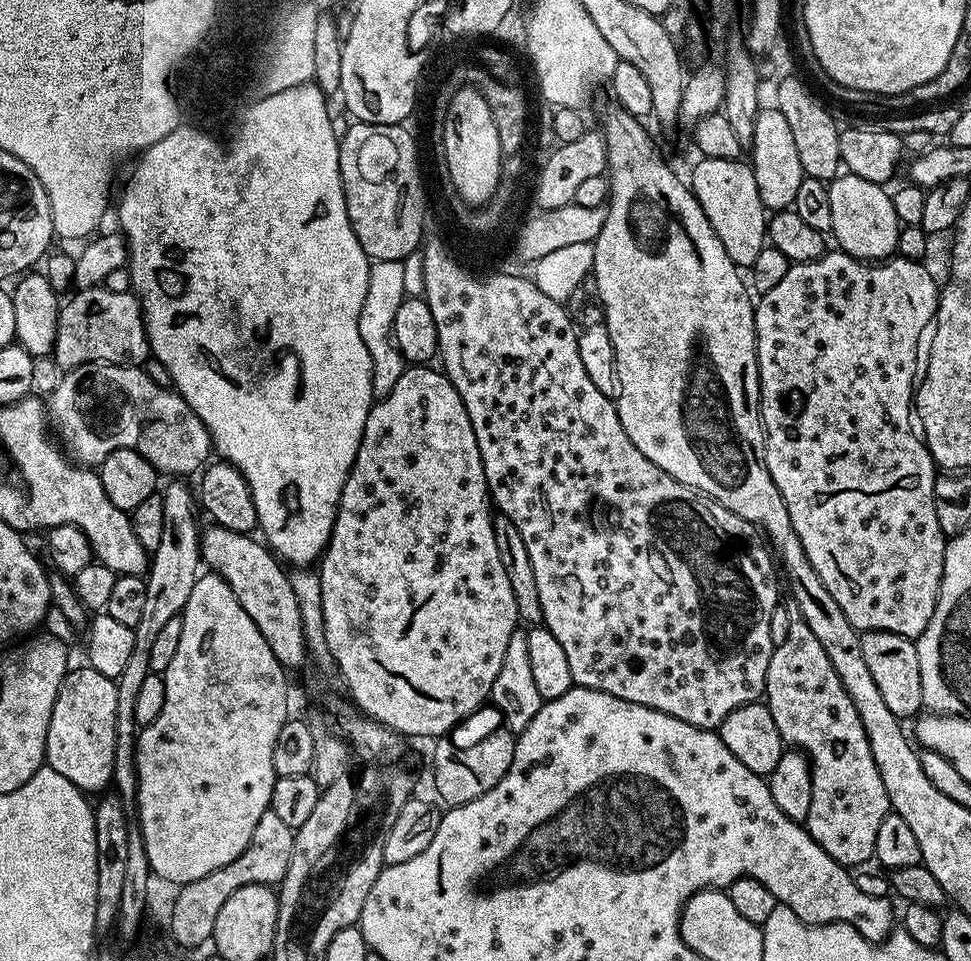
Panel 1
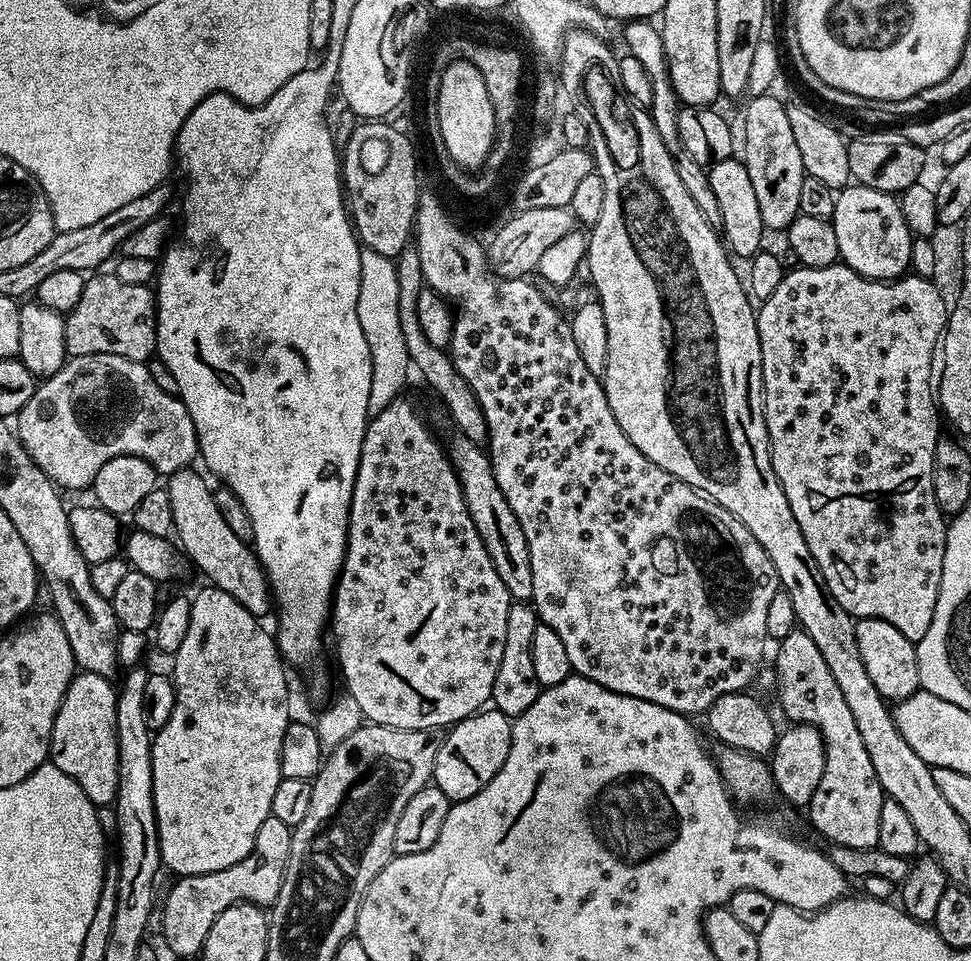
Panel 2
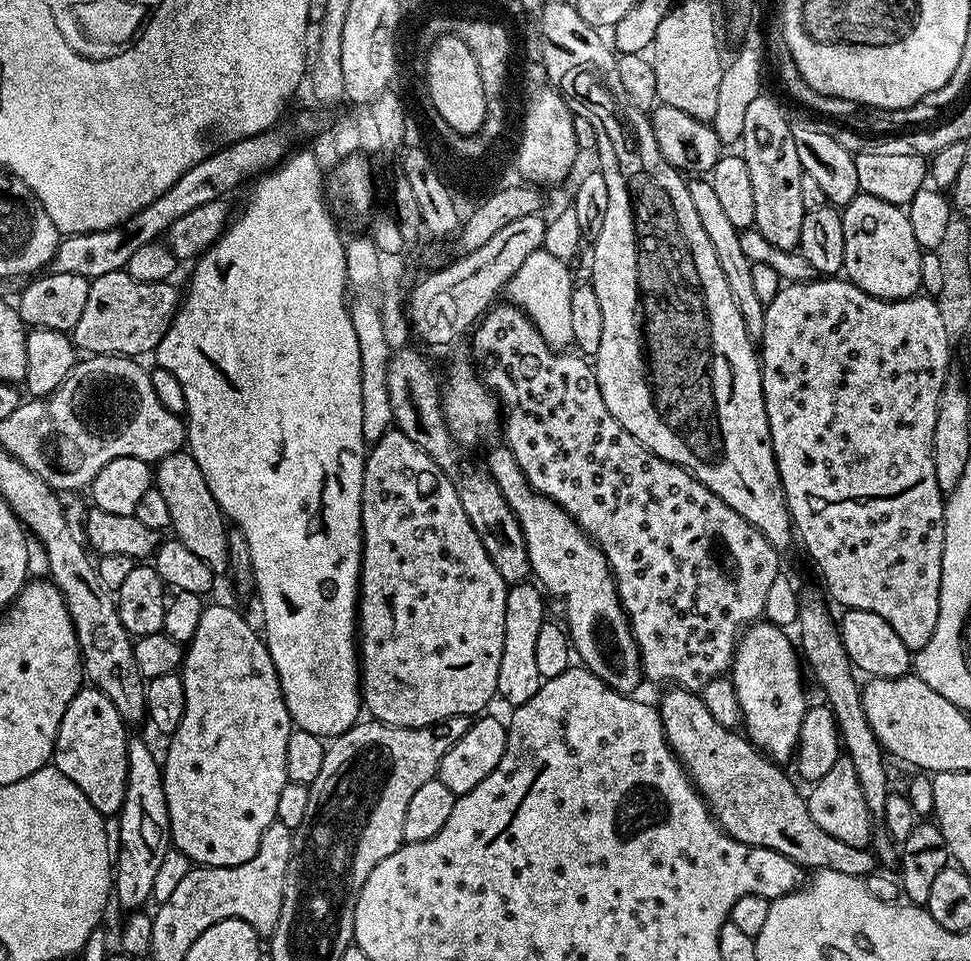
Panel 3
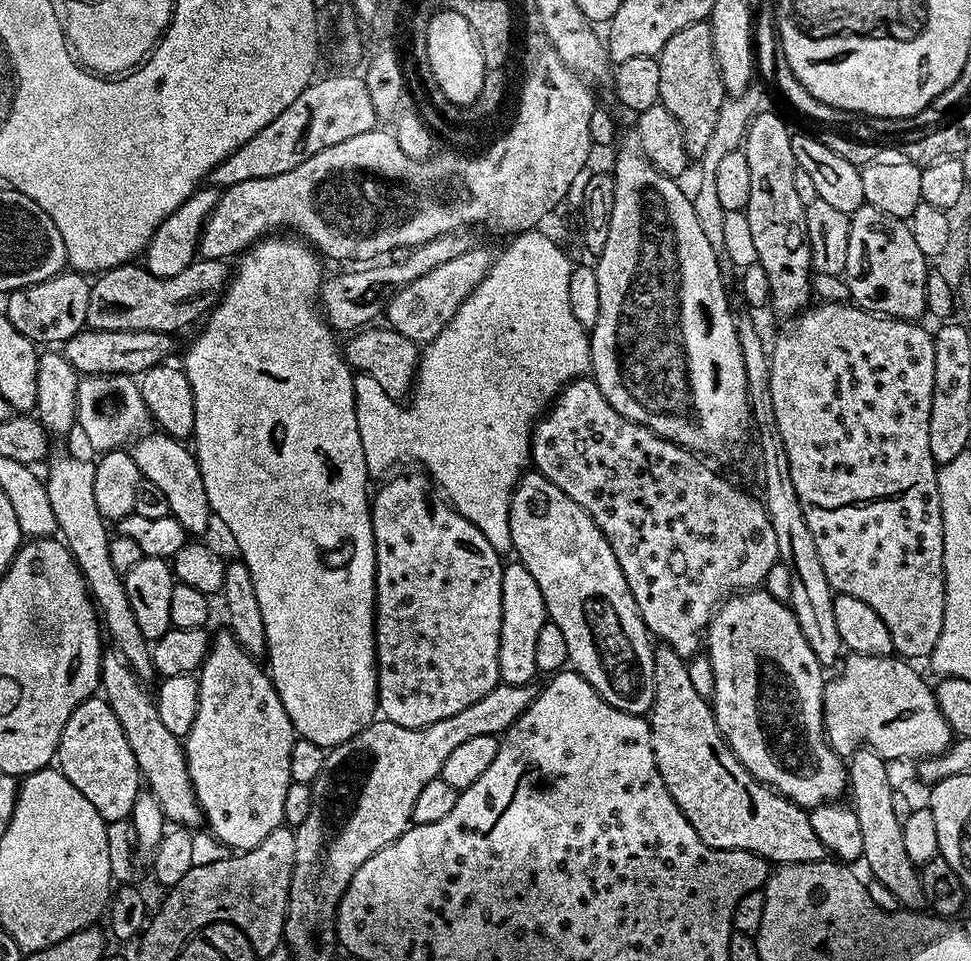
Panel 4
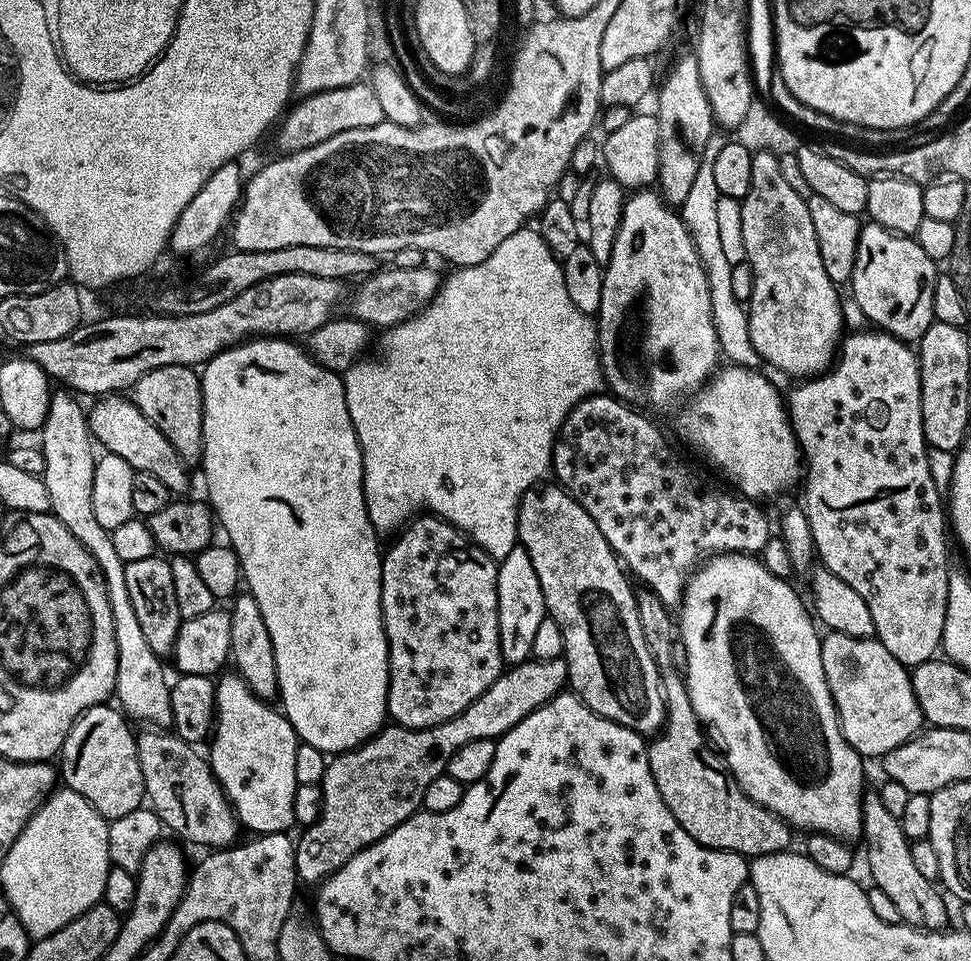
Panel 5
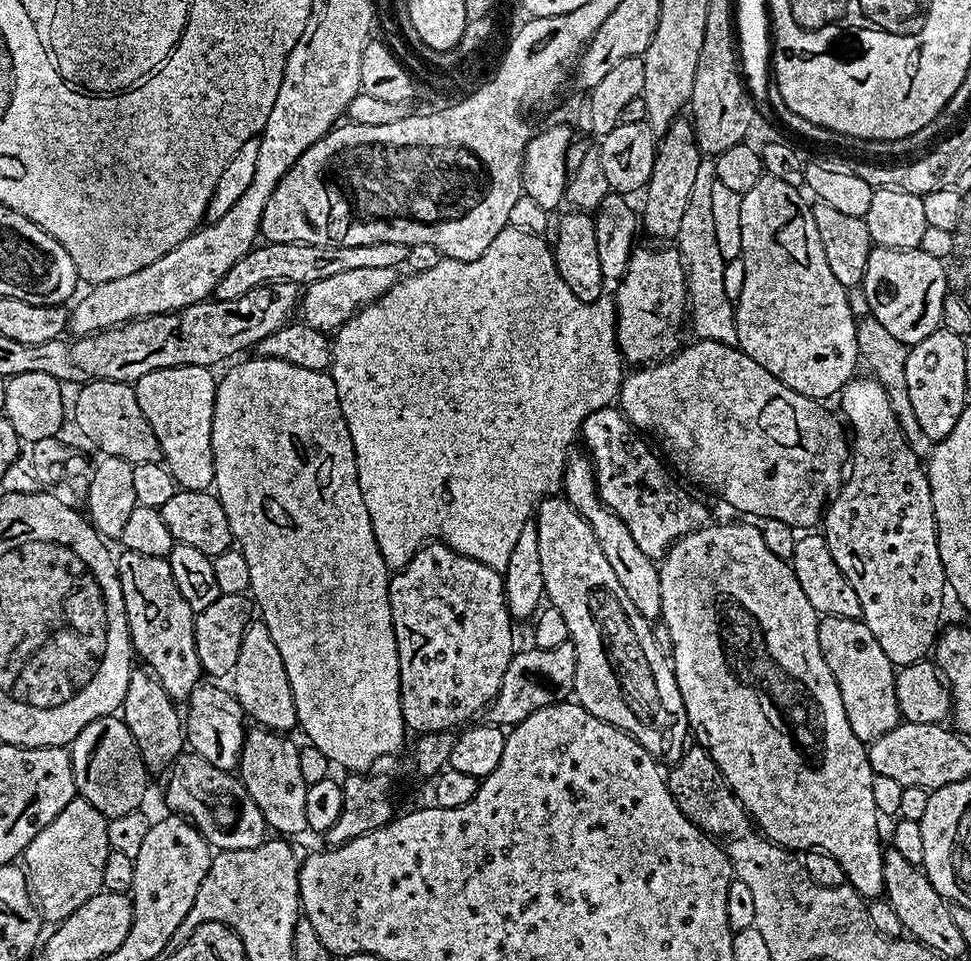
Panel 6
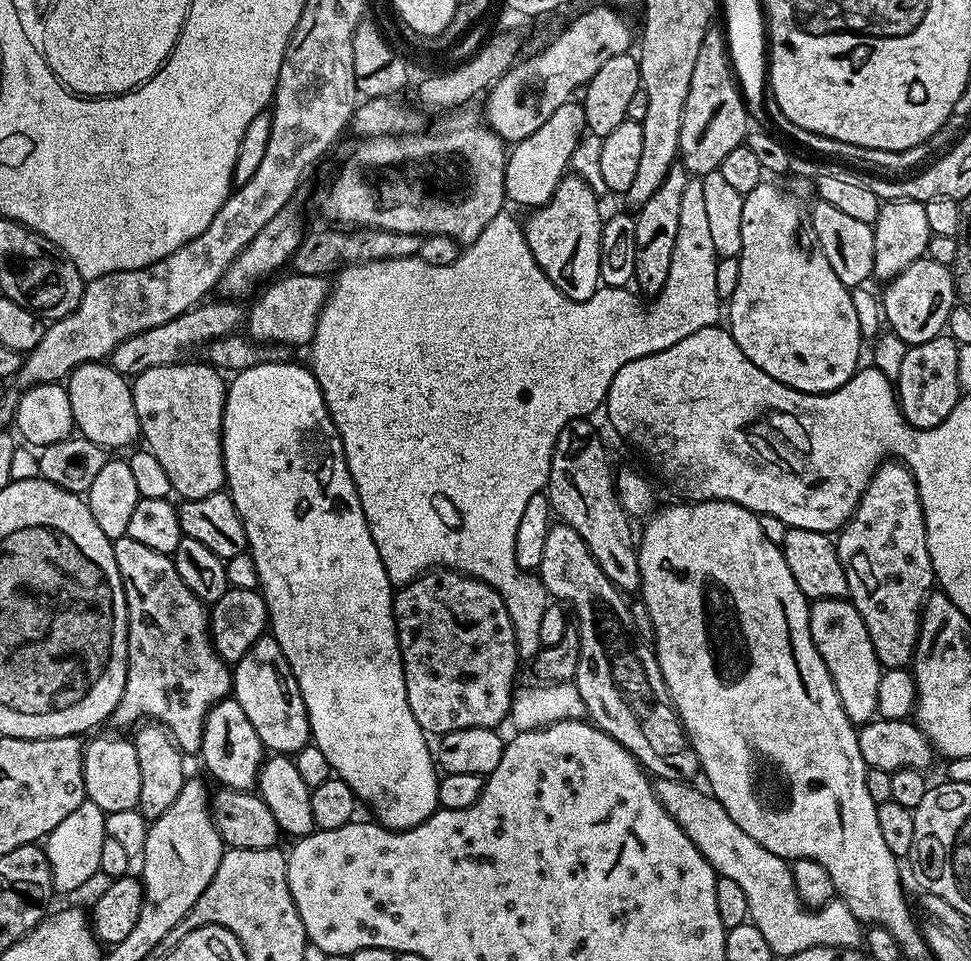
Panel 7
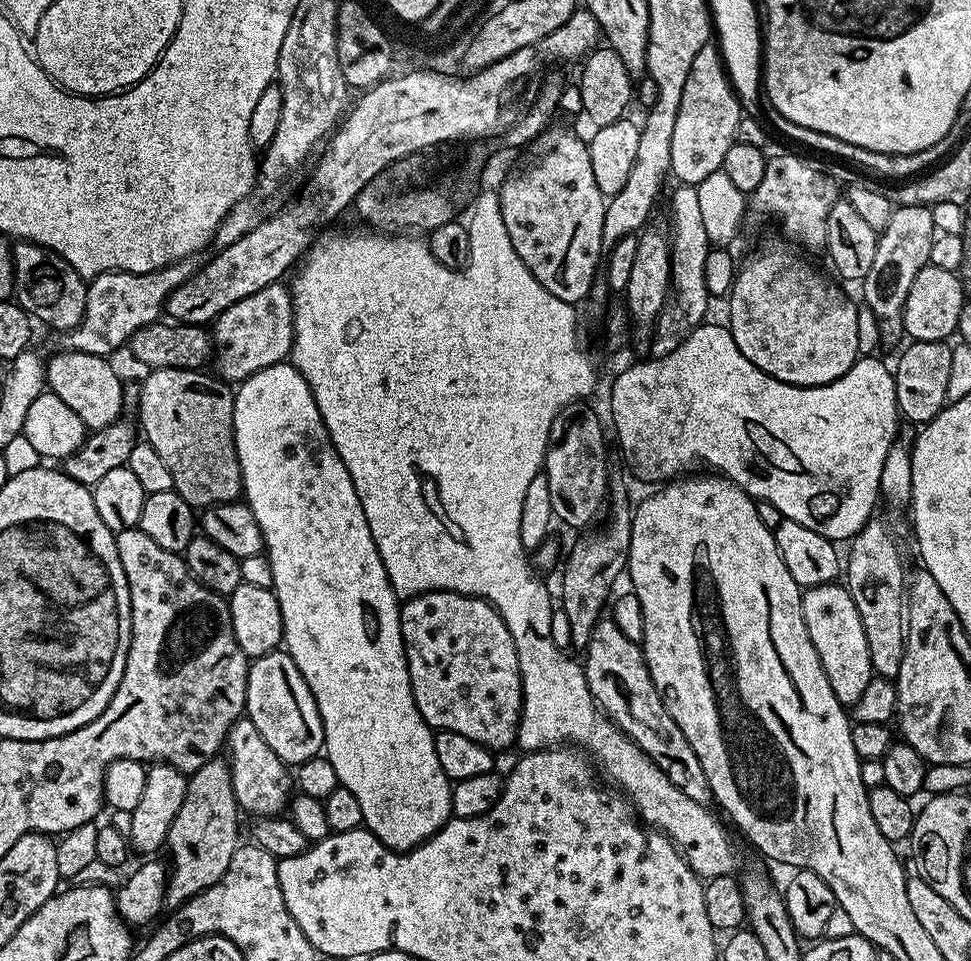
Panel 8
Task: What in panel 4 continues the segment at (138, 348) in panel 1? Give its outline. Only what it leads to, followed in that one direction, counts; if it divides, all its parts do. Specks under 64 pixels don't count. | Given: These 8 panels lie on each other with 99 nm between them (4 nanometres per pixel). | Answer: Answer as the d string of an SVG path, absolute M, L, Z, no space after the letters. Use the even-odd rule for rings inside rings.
M197 258L182 270L182 274L174 274L174 278L158 278L136 262L101 272L91 281L86 325L94 330L150 330L176 334L179 328L207 317L220 303L230 279L228 266L223 260Z

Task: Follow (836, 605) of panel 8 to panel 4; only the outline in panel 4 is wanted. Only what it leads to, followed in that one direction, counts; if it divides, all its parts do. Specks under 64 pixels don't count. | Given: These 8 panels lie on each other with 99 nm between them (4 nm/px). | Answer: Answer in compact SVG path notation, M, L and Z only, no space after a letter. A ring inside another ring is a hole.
M849 655L839 665L836 677L824 686L824 733L830 746L844 758L861 746L873 748L884 760L914 760L944 754L954 743L954 733L936 701L933 685L927 684L904 658Z

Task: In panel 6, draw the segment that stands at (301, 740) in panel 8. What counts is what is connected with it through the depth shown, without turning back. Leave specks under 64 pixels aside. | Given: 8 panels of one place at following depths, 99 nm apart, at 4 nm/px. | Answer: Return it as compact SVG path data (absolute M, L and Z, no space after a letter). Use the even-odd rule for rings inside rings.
M259 618L253 619L242 638L242 650L238 650L238 662L230 677L230 688L245 717L253 725L281 734L291 733L291 728L297 727L294 690L290 690L290 678L286 678L282 654L278 654L278 646L274 646L270 630Z

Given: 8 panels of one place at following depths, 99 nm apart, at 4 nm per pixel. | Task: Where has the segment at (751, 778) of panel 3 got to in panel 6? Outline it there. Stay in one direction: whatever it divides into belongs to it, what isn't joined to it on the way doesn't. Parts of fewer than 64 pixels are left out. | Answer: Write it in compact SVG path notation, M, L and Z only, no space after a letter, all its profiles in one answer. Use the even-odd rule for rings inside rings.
M569 455L568 462L564 466L562 495L570 502L570 506L574 506L574 510L578 510L578 514L582 514L582 518L586 518L590 530L594 530L594 538L598 538L598 546L602 546L602 554L606 557L606 562L610 562L614 575L617 576L626 598L630 598L634 610L638 610L638 614L642 614L644 620L659 621L662 584L657 561L642 554L642 550L635 545L634 538L630 538L630 530L626 530L622 520L602 502L596 485L596 473L592 471L592 462L587 455ZM692 746L685 751L684 757L667 773L668 790L682 814L701 832L712 838L735 838L747 836L750 821L744 807L736 801L731 786L724 781L716 763L699 746Z

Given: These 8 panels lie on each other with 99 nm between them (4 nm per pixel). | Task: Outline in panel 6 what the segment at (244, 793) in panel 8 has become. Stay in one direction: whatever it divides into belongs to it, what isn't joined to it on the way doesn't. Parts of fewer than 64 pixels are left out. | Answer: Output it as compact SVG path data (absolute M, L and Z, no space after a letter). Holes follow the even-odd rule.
M201 682L186 701L186 715L184 716L184 734L186 744L191 751L197 752L206 762L218 766L218 770L232 772L239 765L244 737L246 735L246 717L242 706L235 695L227 687L219 688L219 683Z

